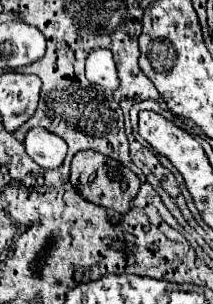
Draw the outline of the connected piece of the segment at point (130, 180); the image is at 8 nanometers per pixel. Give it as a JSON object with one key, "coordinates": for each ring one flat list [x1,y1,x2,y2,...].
{"coordinates":[[82,150,74,156,72,160,72,172,70,172,70,180,74,190,86,198,88,202,96,204,96,206,104,206,110,210,116,210,120,214,126,214,130,210,130,200,138,194,140,190,140,178,126,168,124,164,96,152,96,150]]}

